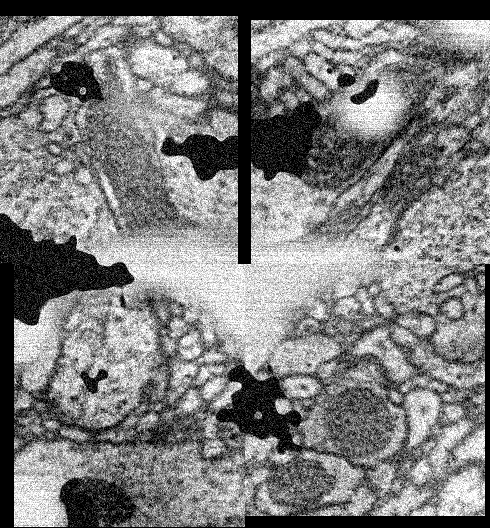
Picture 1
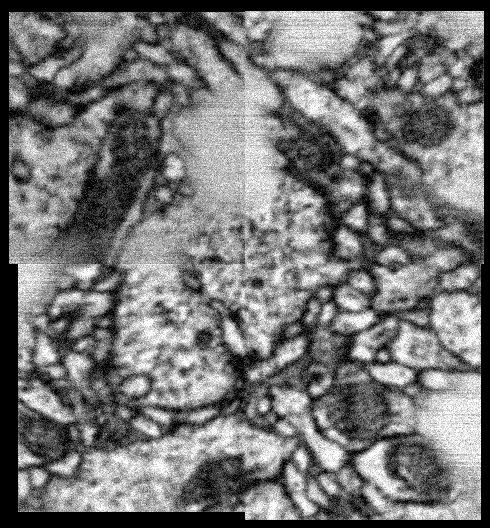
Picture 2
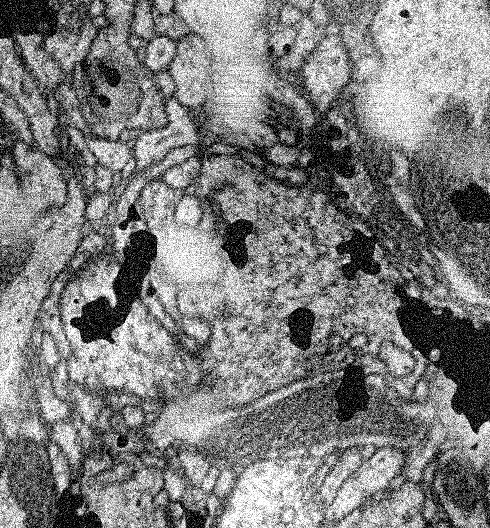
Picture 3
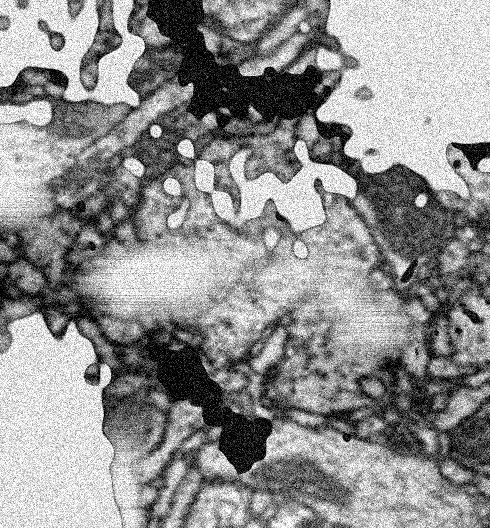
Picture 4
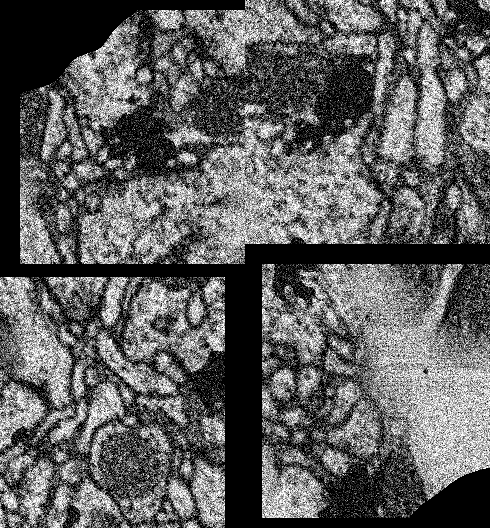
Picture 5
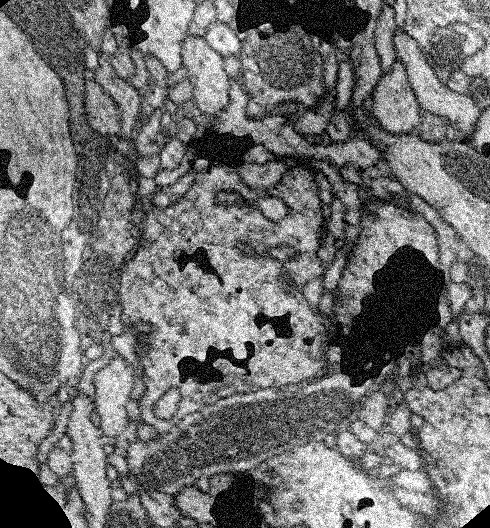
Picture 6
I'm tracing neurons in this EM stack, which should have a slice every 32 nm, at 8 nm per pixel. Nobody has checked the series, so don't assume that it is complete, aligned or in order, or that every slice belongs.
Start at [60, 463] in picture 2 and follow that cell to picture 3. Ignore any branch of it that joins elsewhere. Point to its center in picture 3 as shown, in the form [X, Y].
[11, 425]

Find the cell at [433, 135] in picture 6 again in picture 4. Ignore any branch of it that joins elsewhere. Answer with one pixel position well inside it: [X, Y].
[261, 501]

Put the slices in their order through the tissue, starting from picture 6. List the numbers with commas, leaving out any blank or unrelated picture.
6, 3, 1, 5, 4, 2

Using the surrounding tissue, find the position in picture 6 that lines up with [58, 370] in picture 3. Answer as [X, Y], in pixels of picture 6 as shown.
[455, 283]

